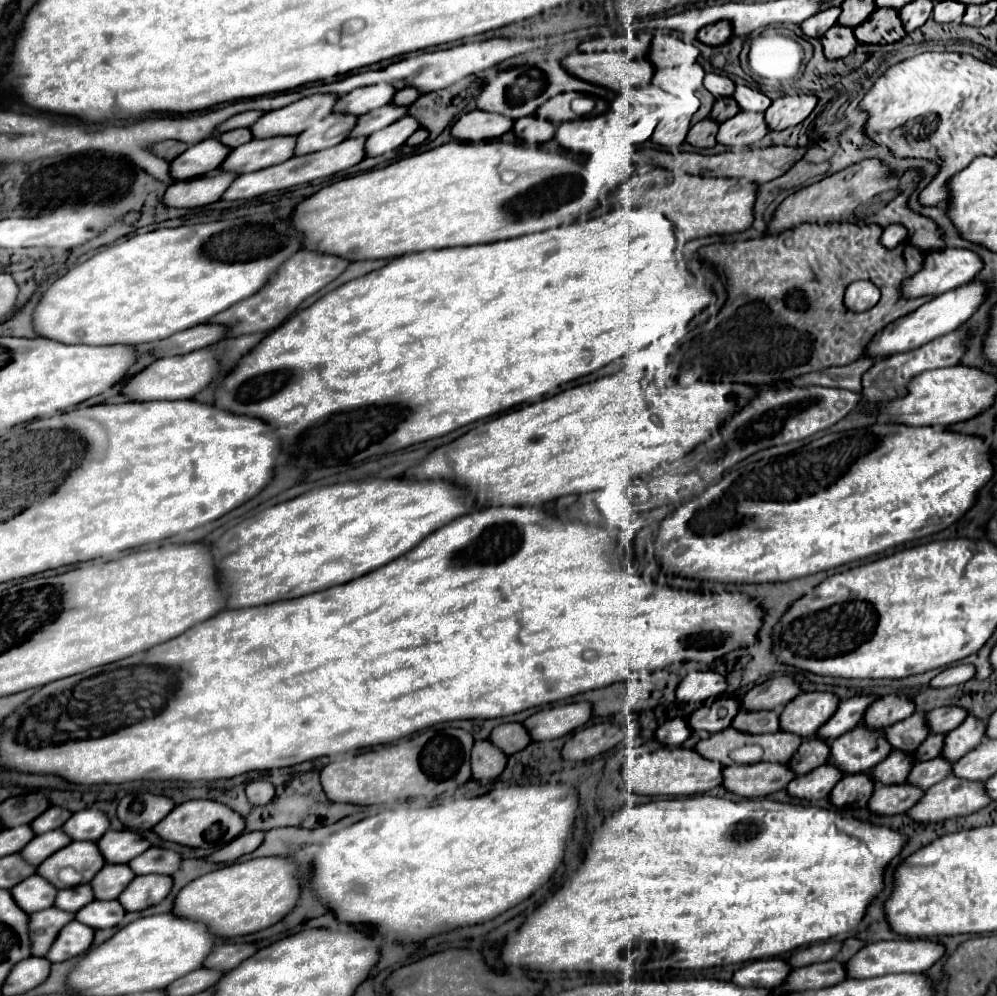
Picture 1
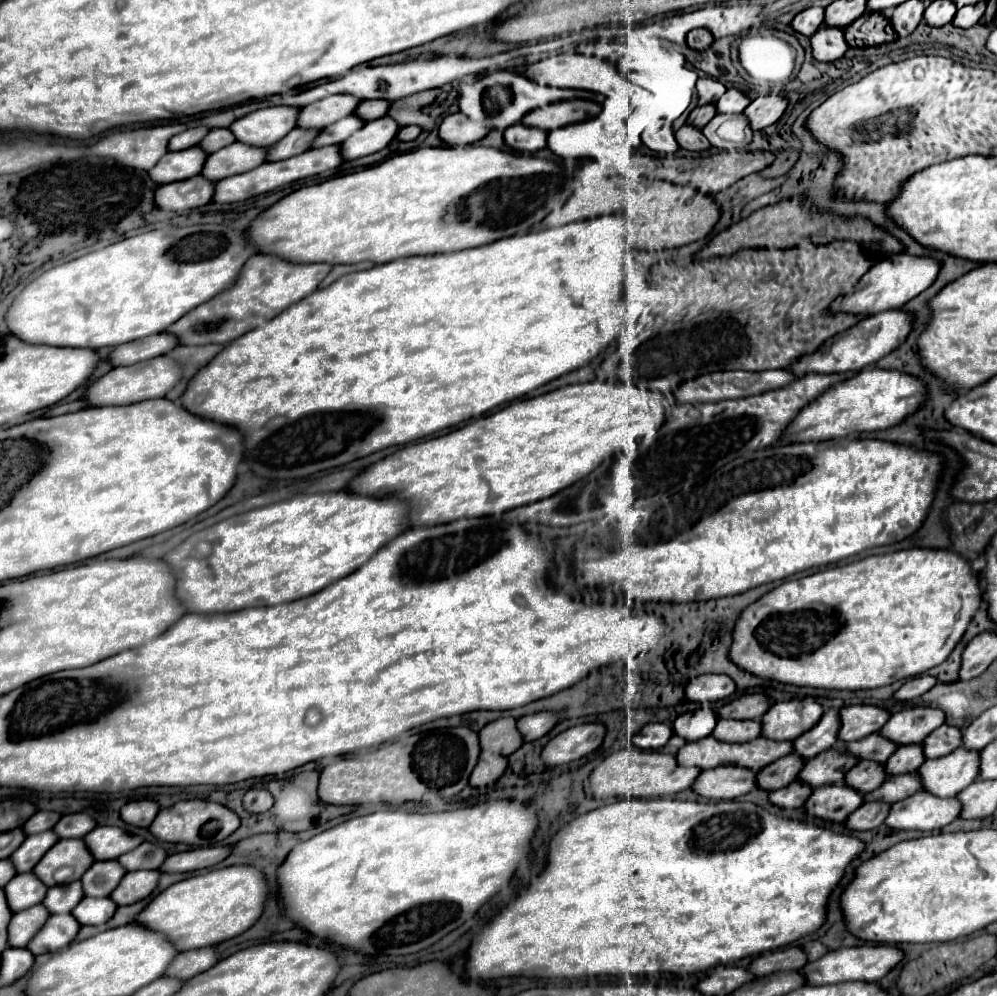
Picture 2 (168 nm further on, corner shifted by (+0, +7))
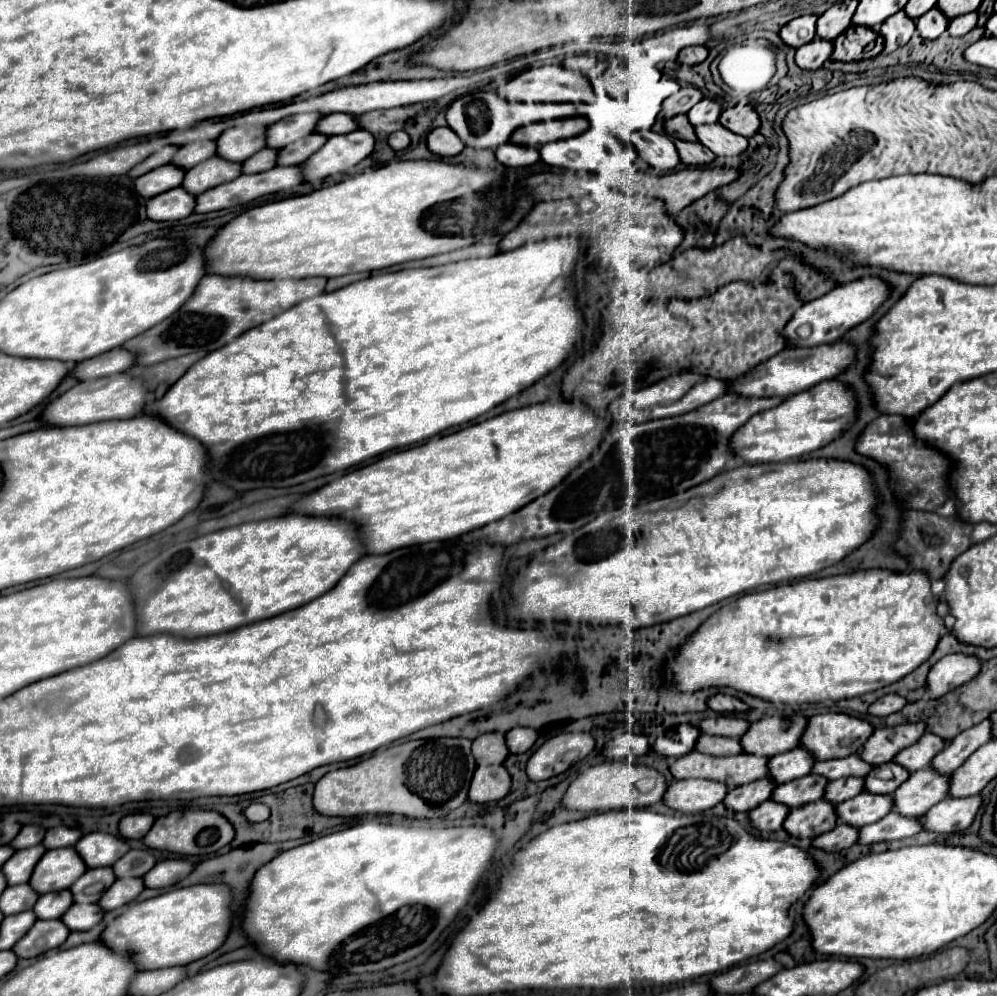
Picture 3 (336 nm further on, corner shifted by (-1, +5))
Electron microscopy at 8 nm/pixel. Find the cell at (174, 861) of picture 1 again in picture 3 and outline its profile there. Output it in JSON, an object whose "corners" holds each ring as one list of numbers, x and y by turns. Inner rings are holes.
{"corners":[[131,849,127,857,121,857,113,865,113,871,117,877,143,877,155,863,157,861,149,849]]}

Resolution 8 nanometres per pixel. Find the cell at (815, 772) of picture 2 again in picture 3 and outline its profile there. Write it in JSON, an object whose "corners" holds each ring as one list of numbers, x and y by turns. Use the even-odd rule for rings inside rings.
{"corners":[[809,773,805,777,799,777,799,779,777,785,771,799,783,801,785,805,789,805,793,809,793,807,807,805,811,801,823,799,825,785,827,785,827,781,821,781,821,777,815,775,815,773]]}

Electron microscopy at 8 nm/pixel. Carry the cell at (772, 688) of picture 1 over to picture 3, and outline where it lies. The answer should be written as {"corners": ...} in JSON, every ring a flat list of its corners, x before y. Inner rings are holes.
{"corners":[[713,715,699,723,701,733,725,735,725,737,743,737,749,729,749,721,733,715]]}

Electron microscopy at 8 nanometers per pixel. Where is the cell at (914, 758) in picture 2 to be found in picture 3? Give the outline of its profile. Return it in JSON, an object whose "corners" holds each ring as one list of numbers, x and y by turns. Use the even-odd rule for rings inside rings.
{"corners":[[893,761,881,763,873,767,873,771,865,777,865,789,871,793,893,793,905,779,909,771]]}

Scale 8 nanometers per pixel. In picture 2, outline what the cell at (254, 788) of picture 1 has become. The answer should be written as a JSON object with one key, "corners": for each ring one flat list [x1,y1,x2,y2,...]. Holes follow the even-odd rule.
{"corners":[[250,789,244,795,242,803,244,803,244,809,250,811,250,813,264,813,264,811,268,811,272,807,274,799,266,789]]}

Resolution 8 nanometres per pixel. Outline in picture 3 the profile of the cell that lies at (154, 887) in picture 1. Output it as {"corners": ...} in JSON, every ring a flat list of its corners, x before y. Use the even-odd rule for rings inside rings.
{"corners":[[125,877,125,879,117,879,101,897,99,905,103,905,103,909,113,911,117,907,123,907,131,901,135,901,139,897,139,893,145,889,145,883,141,877]]}

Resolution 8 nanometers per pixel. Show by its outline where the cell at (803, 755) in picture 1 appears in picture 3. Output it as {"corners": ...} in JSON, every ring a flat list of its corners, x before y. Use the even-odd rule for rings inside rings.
{"corners":[[763,777,759,781,753,781,753,783,731,789,723,803,727,807,731,807,733,811,751,811,759,803,763,803,763,801,767,801,771,797,775,785,777,785,775,781,771,781,769,777]]}

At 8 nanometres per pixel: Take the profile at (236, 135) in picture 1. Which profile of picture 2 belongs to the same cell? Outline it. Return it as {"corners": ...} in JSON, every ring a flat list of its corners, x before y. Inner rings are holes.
{"corners":[[212,129,206,135,206,139,202,139,202,143,198,143,198,147,202,147,202,151,210,155,210,153,214,153,214,151,218,151,218,149,222,149,222,147,234,143,234,141,236,139,230,133,230,129]]}

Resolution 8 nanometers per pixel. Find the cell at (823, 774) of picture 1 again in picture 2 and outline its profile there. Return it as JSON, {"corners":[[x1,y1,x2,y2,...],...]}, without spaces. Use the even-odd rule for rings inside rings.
{"corners":[[792,781,790,785,776,789,768,795,772,805,778,805,782,809,798,809,804,805,804,801,808,799,808,795,812,793,812,789,800,781]]}

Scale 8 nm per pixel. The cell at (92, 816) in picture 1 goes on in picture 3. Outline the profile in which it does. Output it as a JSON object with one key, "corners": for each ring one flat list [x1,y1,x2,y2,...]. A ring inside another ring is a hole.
{"corners":[[59,825,59,827,53,827,47,831,45,839,43,839,43,845,47,849,59,849,59,847,73,847,79,837,83,837,83,833,75,827,67,827,67,825]]}

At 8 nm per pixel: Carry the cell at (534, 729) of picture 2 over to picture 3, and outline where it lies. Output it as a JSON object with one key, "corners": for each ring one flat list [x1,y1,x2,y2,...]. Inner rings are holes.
{"corners":[[515,727,511,729,505,739,507,739,507,747,511,753,525,753,533,747,533,743,537,741,539,733,533,727]]}

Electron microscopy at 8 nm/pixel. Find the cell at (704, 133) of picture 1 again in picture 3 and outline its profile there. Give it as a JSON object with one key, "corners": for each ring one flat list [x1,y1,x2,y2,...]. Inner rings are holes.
{"corners":[[673,139,679,157,685,165,705,165,711,163,715,159,713,151,709,151,705,145,701,145,699,141,691,143,691,141,681,141,681,139]]}

